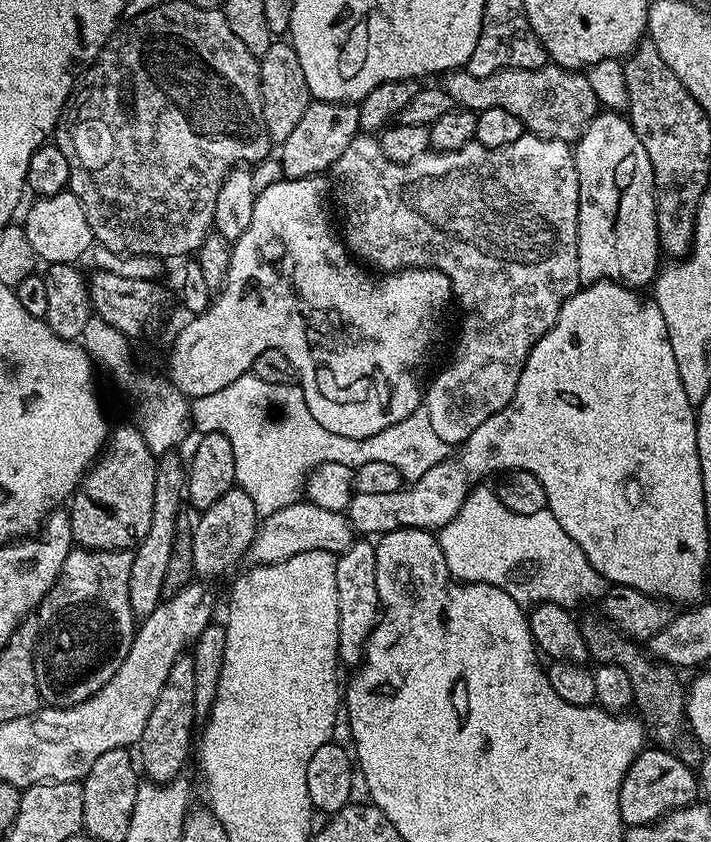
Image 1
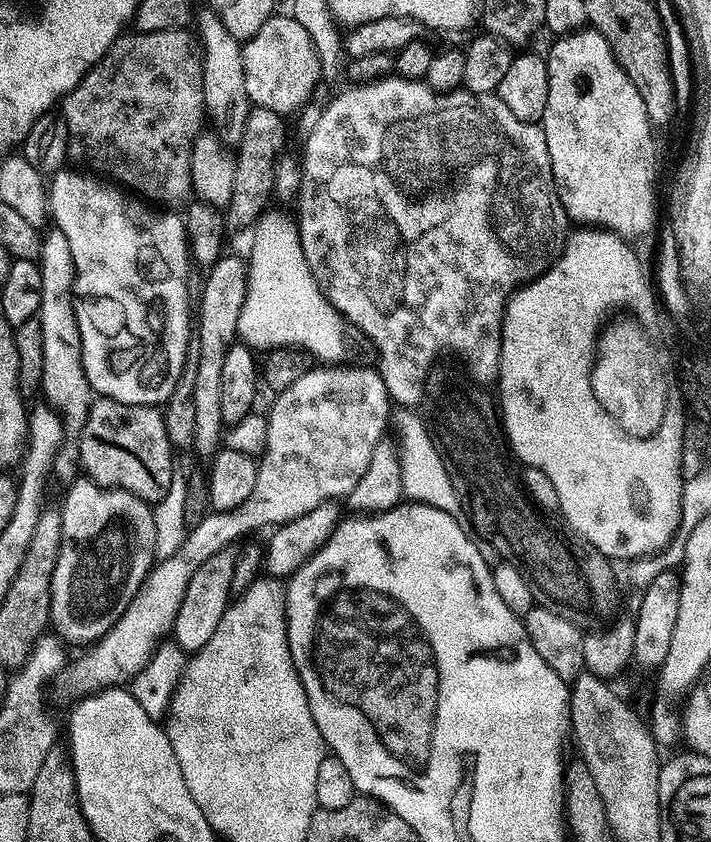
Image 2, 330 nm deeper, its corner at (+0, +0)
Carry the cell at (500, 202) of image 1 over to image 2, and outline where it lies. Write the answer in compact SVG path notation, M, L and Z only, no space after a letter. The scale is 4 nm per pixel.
M393 74L371 84L348 86L329 104L325 103L318 124L302 141L302 148L304 177L300 180L298 215L302 254L328 301L350 323L364 331L374 352L380 355L378 371L388 391L389 401L396 406L419 405L424 399L428 372L443 352L453 352L461 360L459 363L463 371L477 384L495 385L500 378L502 326L508 298L517 288L538 279L562 255L564 243L570 235L570 221L558 198L543 127L539 123L531 124L514 118L513 112L491 92L474 94L457 90L451 95L441 94L419 80L404 80Z

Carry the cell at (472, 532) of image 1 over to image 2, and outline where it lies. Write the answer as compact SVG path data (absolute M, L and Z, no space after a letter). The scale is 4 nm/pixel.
M400 406L395 409L394 418L406 418L406 422L394 422L394 447L399 455L401 466L401 486L403 495L409 501L426 504L429 508L437 508L457 518L464 516L464 507L460 505L458 494L450 482L450 474L446 474L446 466L436 449L434 437L428 433L428 425L417 417L415 411Z

